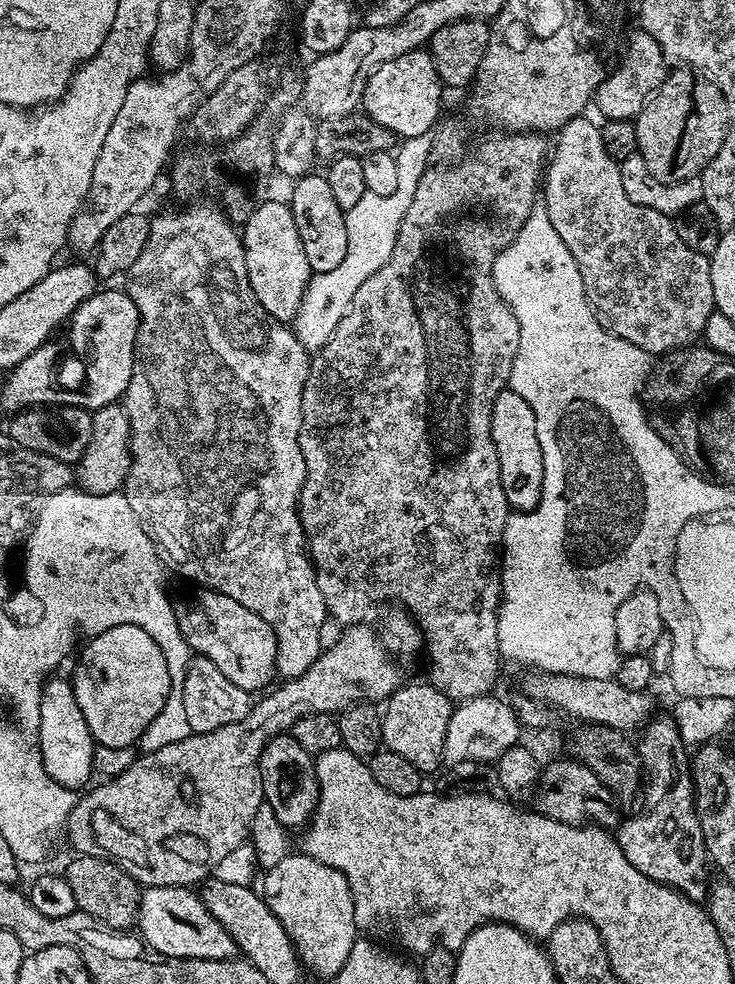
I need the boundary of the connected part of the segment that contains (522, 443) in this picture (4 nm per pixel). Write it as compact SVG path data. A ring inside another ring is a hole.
M505 390L494 398L492 407L492 421L490 422L492 441L496 453L502 461L502 490L506 494L509 509L517 512L533 512L536 501L540 499L542 490L542 450L538 446L536 437L536 423L534 410L522 398L522 394Z

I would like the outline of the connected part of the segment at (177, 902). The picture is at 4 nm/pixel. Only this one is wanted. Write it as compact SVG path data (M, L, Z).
M174 885L145 887L140 894L138 932L145 945L163 956L183 960L231 960L238 949L226 934L222 922L206 910L203 900L191 887Z

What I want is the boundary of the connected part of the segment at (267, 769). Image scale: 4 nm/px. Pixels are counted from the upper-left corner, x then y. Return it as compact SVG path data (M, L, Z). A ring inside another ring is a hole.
M279 734L266 742L260 758L260 770L264 799L274 810L274 818L278 818L286 829L303 829L316 813L320 797L313 753L298 746L291 734Z

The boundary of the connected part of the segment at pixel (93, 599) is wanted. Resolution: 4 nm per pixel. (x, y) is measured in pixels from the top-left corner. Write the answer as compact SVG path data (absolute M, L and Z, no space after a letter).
M73 486L59 492L54 498L52 514L46 515L43 520L41 557L44 559L44 572L28 572L28 580L32 580L36 593L47 604L50 615L46 618L47 627L71 629L72 624L80 624L82 631L95 634L125 624L146 630L146 634L150 634L150 638L158 642L162 658L166 658L166 666L170 670L170 694L168 701L164 703L164 711L158 714L158 718L154 718L147 732L140 735L139 751L152 752L186 738L189 731L182 706L182 682L186 682L186 670L194 653L178 630L176 609L173 601L168 601L168 592L164 589L165 561L157 546L139 526L123 491L90 494Z

